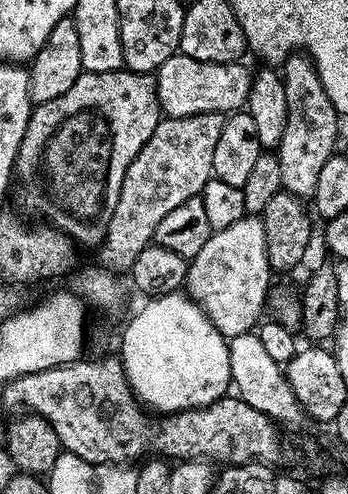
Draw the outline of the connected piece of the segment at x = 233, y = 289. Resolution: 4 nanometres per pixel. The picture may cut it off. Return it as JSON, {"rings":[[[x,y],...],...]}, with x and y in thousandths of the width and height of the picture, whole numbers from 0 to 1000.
{"rings":[[[707,433],[681,455],[606,470],[578,512],[543,528],[532,589],[592,634],[601,650],[612,650],[644,686],[661,688],[684,676],[730,672],[759,644],[756,619],[767,613],[767,579],[779,563],[784,551],[761,496],[761,455],[747,437]]]}

